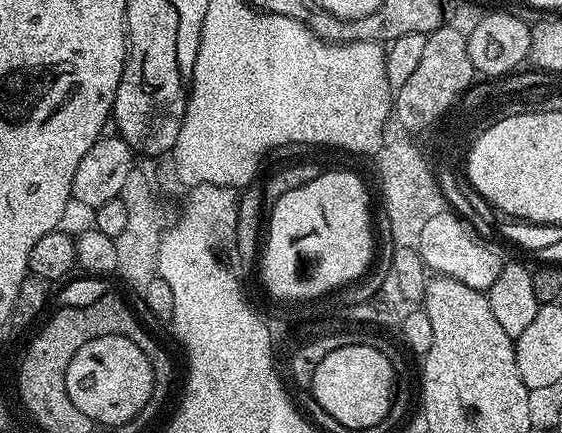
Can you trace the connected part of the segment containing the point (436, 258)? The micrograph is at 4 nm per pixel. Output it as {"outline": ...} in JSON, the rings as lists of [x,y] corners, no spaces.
{"outline":[[[446,211],[434,216],[423,228],[418,250],[424,265],[432,274],[452,277],[465,283],[465,287],[486,291],[497,283],[497,275],[501,275],[505,264],[504,258],[499,258],[498,251],[489,246],[468,228],[458,213]]]}

